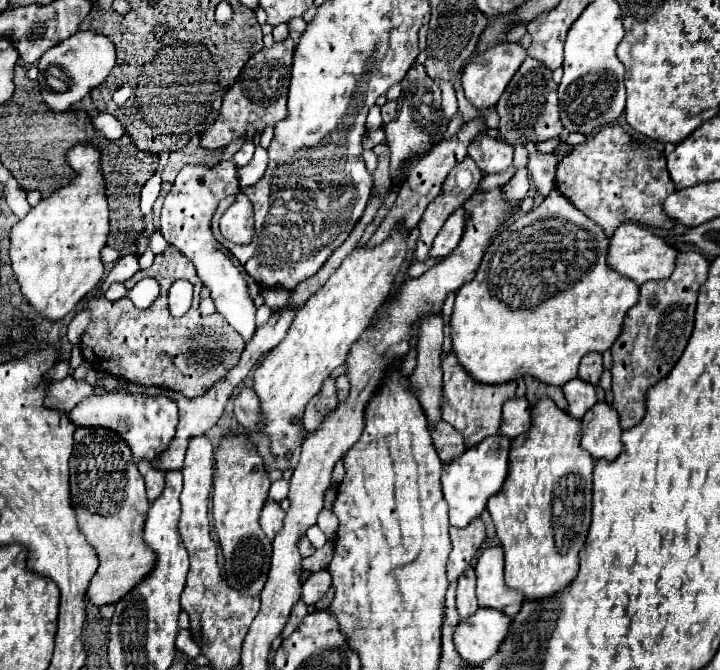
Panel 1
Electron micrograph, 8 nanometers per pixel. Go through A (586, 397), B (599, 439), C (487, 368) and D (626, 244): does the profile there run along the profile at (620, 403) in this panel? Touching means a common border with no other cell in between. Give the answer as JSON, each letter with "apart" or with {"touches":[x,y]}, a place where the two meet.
{"A":"apart","B":{"touches":[618,416]},"C":{"touches":[624,316]},"D":{"touches":[662,278]}}

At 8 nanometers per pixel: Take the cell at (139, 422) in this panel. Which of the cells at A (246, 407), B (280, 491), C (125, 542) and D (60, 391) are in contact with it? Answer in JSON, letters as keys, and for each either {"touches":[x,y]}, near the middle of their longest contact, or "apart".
{"A":"apart","B":"apart","C":{"touches":[117,434]},"D":{"touches":[81,401]}}

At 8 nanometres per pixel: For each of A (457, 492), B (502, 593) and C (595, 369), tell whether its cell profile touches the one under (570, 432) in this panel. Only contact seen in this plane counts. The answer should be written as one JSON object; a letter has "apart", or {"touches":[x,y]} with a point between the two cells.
{"A":{"touches":[506,478]},"B":{"touches":[503,575]},"C":"apart"}

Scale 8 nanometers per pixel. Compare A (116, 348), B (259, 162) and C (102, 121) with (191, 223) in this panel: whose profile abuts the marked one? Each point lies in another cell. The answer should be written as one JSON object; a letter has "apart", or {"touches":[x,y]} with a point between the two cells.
{"A":{"touches":[189,262]},"B":{"touches":[238,178]},"C":"apart"}

